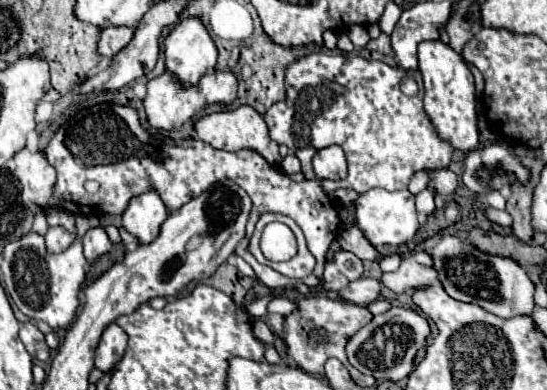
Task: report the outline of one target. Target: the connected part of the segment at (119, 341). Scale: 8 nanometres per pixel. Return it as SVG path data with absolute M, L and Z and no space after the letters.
M115 322L109 324L95 350L95 368L107 374L109 370L113 370L113 364L121 360L121 356L125 354L125 348L127 348L127 334Z

